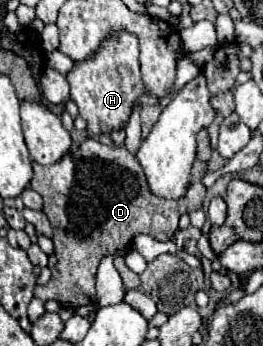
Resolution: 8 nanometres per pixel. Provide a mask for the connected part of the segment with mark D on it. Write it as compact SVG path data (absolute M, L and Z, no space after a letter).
M227 90L225 94L211 92L211 104L215 108L215 120L209 128L204 128L197 134L197 159L191 170L191 186L181 200L155 198L149 192L143 170L131 152L127 152L125 148L103 146L101 142L91 138L87 138L77 150L73 150L53 166L33 164L35 176L31 180L31 188L43 196L43 212L53 226L53 244L57 256L57 264L51 268L49 284L37 288L39 300L55 300L63 306L95 304L95 274L99 262L105 256L125 250L137 234L147 234L161 242L171 240L179 230L179 216L202 208L206 188L201 180L207 173L208 166L204 161L210 160L211 148L215 148L217 144L217 128L221 120L235 110L233 90Z

